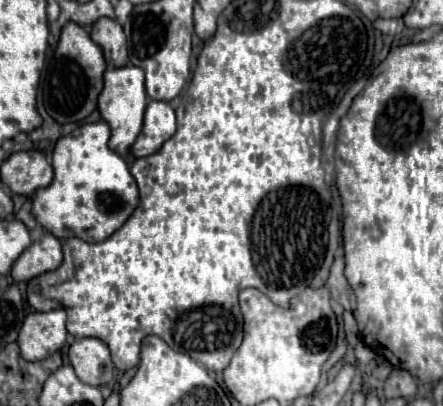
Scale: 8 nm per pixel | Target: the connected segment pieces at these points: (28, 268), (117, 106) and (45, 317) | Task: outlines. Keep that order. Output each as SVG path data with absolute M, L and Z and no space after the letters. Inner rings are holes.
M45 233L41 239L37 239L13 265L13 279L15 281L29 281L41 273L53 271L61 265L63 251L61 241L53 237L51 233Z
M125 65L119 69L107 69L105 71L105 85L99 95L99 111L101 117L111 127L111 139L109 147L119 153L121 157L129 155L131 145L135 143L137 135L143 127L143 113L147 107L147 93L145 93L145 73L143 69L137 69L133 65Z
M65 309L47 313L29 313L19 331L17 343L25 361L43 361L61 349L67 337Z

